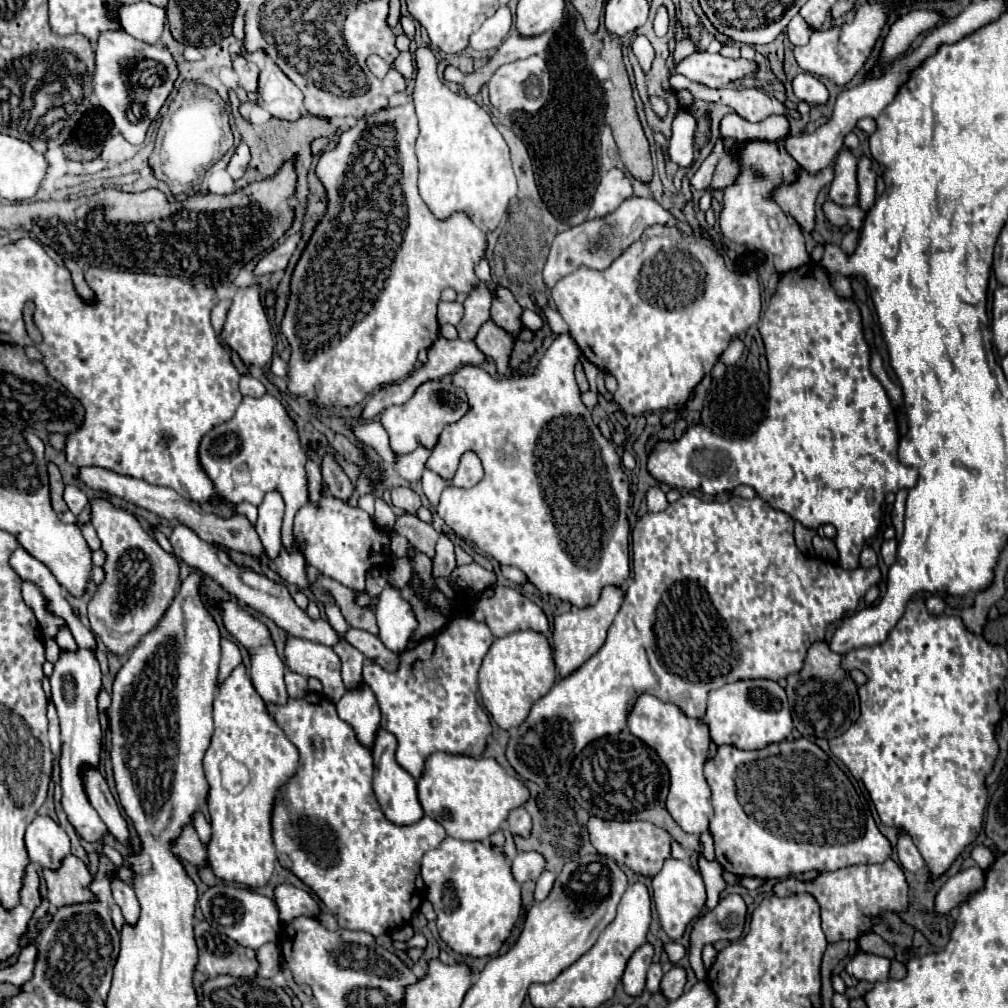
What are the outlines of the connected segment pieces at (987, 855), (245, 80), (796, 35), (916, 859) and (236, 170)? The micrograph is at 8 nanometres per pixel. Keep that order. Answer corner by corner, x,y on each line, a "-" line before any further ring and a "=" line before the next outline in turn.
975,844
971,856
973,856
973,860
975,860
983,870
987,870
987,868
993,864
993,854
991,854
983,844
=
235,58
233,68
239,76
239,86
243,86
247,92
257,92
257,78
259,78
257,64
253,64
245,58
=
797,14
797,16
789,22
789,26
787,26
787,36
789,36
789,40
791,40
795,46
807,44
811,32
813,32
813,30
809,28
809,24
807,24
799,14
=
899,832
899,836
897,836
897,856
899,856
899,862
905,870
909,870
909,872
925,870
925,860
921,858
911,836
905,832
=
239,144
235,154
231,156
231,162
227,164
227,172
233,180
239,180
245,170
247,170
247,164
249,164
249,148
245,144

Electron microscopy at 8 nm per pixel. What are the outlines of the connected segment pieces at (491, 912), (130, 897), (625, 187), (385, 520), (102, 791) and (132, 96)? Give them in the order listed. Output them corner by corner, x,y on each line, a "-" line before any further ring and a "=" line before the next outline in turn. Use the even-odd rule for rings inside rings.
447,836
435,850
423,856
421,876
427,886
427,900
437,912
437,930
441,940
461,956
485,958
497,954
503,942
509,938
511,928
521,912
521,888
513,880
511,866
507,864
503,852
483,842
463,842
=
113,878
113,898
115,898
117,906
121,908
125,922
129,926
135,926
139,920
139,910
141,910
137,896
135,896
135,890
129,884
121,882
119,878
=
617,168
609,170
595,192
593,206
591,206
591,218
603,218
609,216
623,200
627,200
633,194
633,188
625,174
=
375,496
375,517
376,525
384,530
392,530
396,521
396,516
390,506
381,498
=
87,768
85,774
83,774
83,780
85,780
85,790
87,790
87,796
89,796
89,802
93,804
93,808
101,816
101,820
107,824
109,832
121,844
129,846
131,844
131,836
129,836
127,820
121,816
119,806
117,806
113,794
109,792
109,786
107,786
105,778
99,774
99,770
=
107,30
107,32
103,32
97,40
95,54
97,54
97,66
95,66
95,74
93,74
93,92
95,92
101,108
105,108
109,112
109,116
113,118
115,128
125,136
127,142
141,144
145,140
149,124
159,114
163,102
167,100
167,96
173,88
173,82
177,80
175,60
171,58
171,54
165,48
143,44
141,40
135,40
133,36
129,36
125,30
-
143,58
151,58
151,60
161,62
165,66
167,80
161,86
153,86
153,88
141,88
141,86
133,88
131,86
129,76
127,76
127,66
133,66
137,60
143,60

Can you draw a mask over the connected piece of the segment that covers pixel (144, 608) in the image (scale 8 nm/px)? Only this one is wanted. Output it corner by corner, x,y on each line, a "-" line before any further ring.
91,498
91,524
95,526
101,548
107,554
105,582
97,588
89,602
91,630
113,654
125,654
137,646
137,642
155,628
165,610
169,608
179,588
179,564
177,558
167,554
137,522
137,518
125,510
115,508
105,498

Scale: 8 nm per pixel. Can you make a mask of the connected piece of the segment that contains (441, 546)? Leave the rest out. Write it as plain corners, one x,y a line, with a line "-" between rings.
447,534
439,536
437,542
437,554
433,558
433,574
435,576
447,576
455,570
455,554
453,554
453,542

